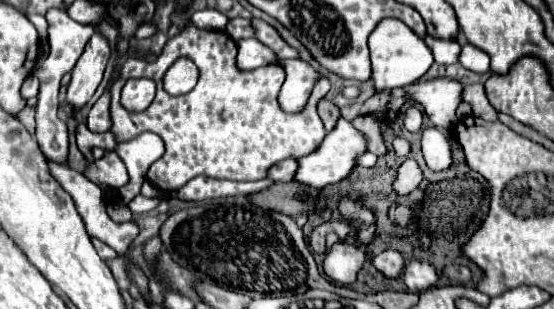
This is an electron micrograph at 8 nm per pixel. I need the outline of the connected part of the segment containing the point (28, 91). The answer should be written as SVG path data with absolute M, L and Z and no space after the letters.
M30 75L30 77L24 81L24 85L22 85L22 95L24 95L26 99L32 99L32 97L38 95L38 79L36 79L34 75Z

